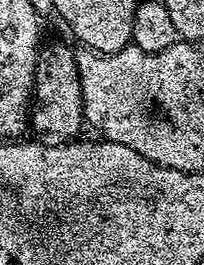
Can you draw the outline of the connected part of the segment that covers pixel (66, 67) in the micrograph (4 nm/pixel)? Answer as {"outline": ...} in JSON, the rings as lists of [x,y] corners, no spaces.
{"outline":[[[45,44],[36,58],[35,109],[30,121],[52,139],[72,139],[84,121],[84,99],[76,67],[76,53],[68,45]]]}

